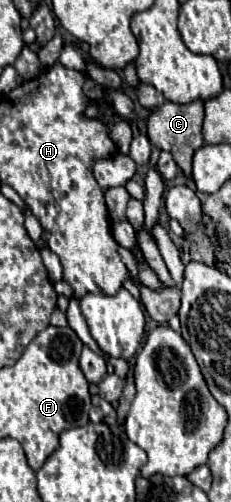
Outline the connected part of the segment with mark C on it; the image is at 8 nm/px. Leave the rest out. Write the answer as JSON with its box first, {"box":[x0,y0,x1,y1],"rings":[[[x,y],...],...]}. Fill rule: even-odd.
{"box":[149,102,205,180],"rings":[[[165,102],[161,106],[161,110],[151,112],[149,116],[149,140],[153,146],[167,150],[173,154],[177,166],[183,170],[185,178],[191,180],[191,160],[193,154],[203,146],[203,136],[201,136],[201,128],[203,128],[203,118],[205,118],[205,110],[203,110],[203,102],[191,102],[191,104],[173,104],[173,102]]]}

